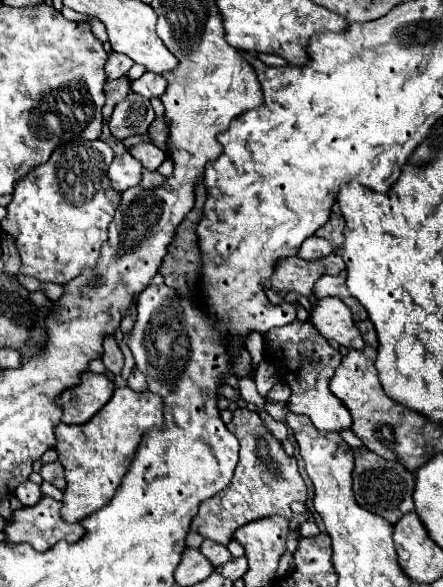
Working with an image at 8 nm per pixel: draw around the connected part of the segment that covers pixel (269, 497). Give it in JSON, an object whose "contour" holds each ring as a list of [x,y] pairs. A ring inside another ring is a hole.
{"contour":[[[238,408],[234,412],[232,422],[228,424],[228,430],[240,442],[240,460],[238,460],[234,478],[232,478],[230,486],[226,486],[222,492],[218,492],[216,496],[212,496],[200,504],[200,510],[198,510],[198,514],[190,526],[190,530],[198,532],[204,538],[218,542],[222,546],[226,546],[232,540],[232,532],[236,528],[244,526],[246,522],[266,518],[266,516],[274,516],[274,514],[290,518],[292,516],[290,504],[292,502],[306,502],[306,484],[298,472],[296,458],[288,456],[284,452],[282,444],[266,430],[262,418],[256,412],[252,412],[248,408]],[[258,440],[266,440],[270,456],[280,466],[280,478],[272,478],[268,472],[264,472],[264,464],[260,462],[260,458],[256,458],[256,442]]]}

